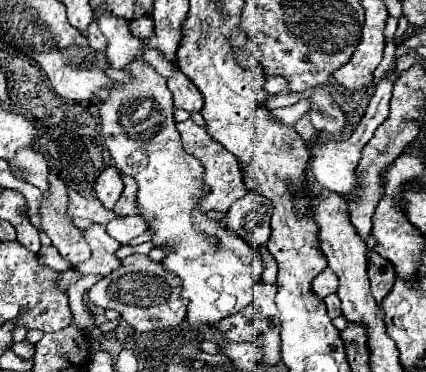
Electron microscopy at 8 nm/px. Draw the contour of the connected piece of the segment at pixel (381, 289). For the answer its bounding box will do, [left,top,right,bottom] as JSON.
[367,252,395,302]

